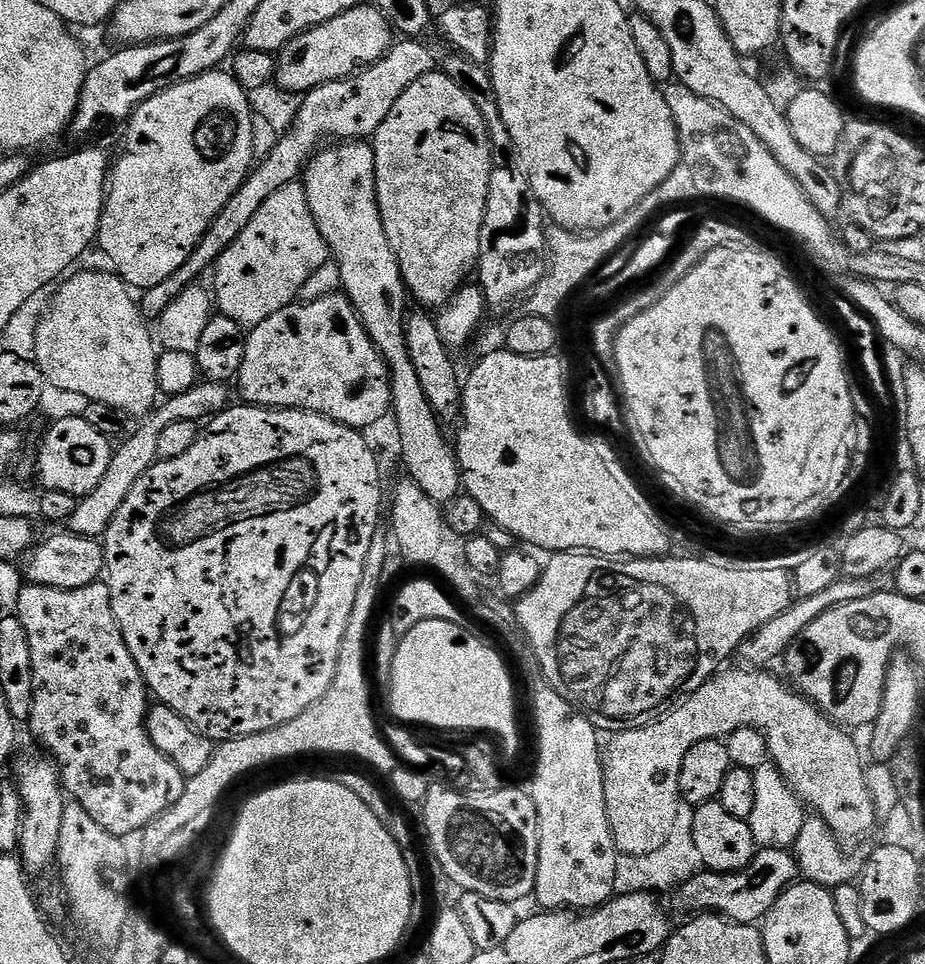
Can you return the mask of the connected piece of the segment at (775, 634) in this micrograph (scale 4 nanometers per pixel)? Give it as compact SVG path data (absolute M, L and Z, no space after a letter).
M893 569L880 571L878 574L870 575L868 578L850 579L842 576L830 586L826 586L821 593L812 594L808 598L794 600L793 604L783 611L776 618L770 618L766 626L754 630L752 636L747 636L738 649L738 656L745 665L763 669L765 666L772 664L781 659L793 643L803 635L806 626L814 622L815 618L821 617L822 614L834 606L844 605L846 602L857 601L860 598L868 598L873 594L892 593L896 591L896 574Z

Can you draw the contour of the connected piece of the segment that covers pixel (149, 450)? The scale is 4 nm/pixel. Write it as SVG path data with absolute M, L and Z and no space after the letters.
M197 382L190 390L186 390L186 394L167 397L141 423L145 424L121 448L119 445L113 451L110 466L106 466L106 474L102 474L102 482L98 482L96 489L77 503L70 521L71 531L78 536L103 537L110 522L114 522L114 514L118 514L118 510L122 510L122 502L126 502L126 494L130 494L130 490L134 490L134 482L138 482L138 478L142 478L142 474L146 474L146 470L150 470L152 465L156 463L158 434L162 434L162 430L166 430L166 426L171 426L174 422L182 422L183 420L204 422L223 412L230 404L228 390L222 384Z

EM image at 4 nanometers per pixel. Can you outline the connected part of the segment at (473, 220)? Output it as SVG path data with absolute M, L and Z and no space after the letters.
M434 70L414 82L394 102L394 110L378 126L371 141L376 153L376 197L386 230L386 242L394 250L400 276L411 299L436 310L473 275L480 258L482 222L490 186L490 134L474 100L443 71Z

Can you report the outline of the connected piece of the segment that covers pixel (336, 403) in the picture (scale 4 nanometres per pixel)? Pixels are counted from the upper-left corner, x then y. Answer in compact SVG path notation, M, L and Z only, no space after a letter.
M337 294L337 296L320 296L317 300L312 300L309 304L293 302L288 307L278 310L266 322L262 322L247 333L244 341L244 361L240 367L238 385L240 392L245 396L247 403L261 408L302 408L309 412L316 412L319 416L328 416L336 420L339 424L345 424L357 430L368 430L371 424L376 424L385 415L389 415L392 407L392 378L388 375L388 365L380 357L380 351L374 346L374 342L368 336L368 331L364 328L364 323L360 321L360 315L354 310L354 306L348 301L347 296Z

